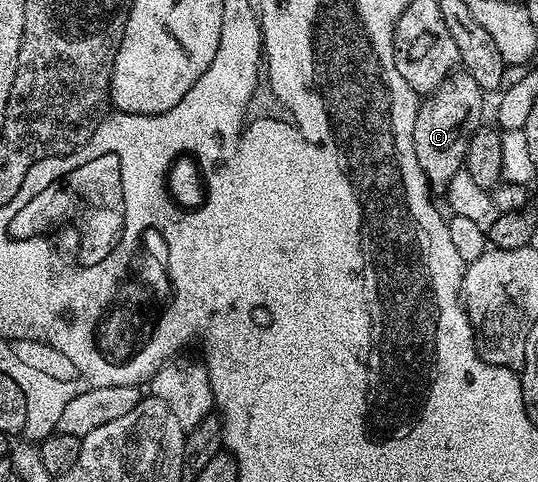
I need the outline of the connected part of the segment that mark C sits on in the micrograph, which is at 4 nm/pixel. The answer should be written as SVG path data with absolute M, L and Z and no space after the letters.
M457 69L435 90L424 96L416 108L413 117L415 157L419 157L419 165L434 196L444 196L451 177L455 177L455 173L459 173L465 166L469 136L482 122L481 98L483 92L475 83L475 77L471 77L464 69Z

